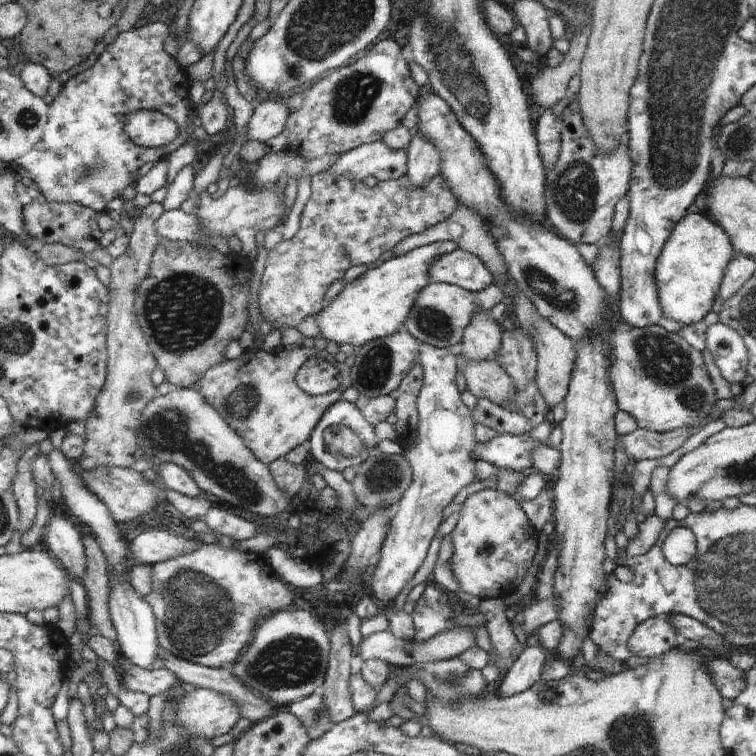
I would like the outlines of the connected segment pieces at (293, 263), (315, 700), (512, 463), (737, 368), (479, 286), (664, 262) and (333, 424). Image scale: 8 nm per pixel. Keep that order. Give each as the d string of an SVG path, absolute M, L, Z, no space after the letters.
M328 171L311 176L311 195L300 216L300 227L295 236L286 242L276 243L268 253L267 263L258 292L259 308L264 320L272 325L272 332L264 336L259 345L270 352L281 342L281 328L298 326L306 316L319 313L324 294L336 280L342 280L351 266L372 265L388 250L392 250L403 238L421 233L431 226L444 222L458 207L459 200L448 188L441 172L423 187L413 185L408 175L378 183L369 187L365 183L346 177L335 177Z
M320 693L290 703L286 706L285 711L292 713L300 720L312 741L322 738L333 725Z
M496 435L492 440L484 444L475 443L471 457L475 460L485 460L500 466L510 468L511 471L528 473L534 470L532 451L542 442L529 436L521 435Z
M718 322L708 326L705 341L720 374L736 389L744 387L749 358L738 332Z
M460 248L435 259L429 268L431 282L448 283L477 293L494 282L489 268Z
M701 213L684 216L656 259L655 284L664 316L685 326L702 321L711 311L726 266L735 255L727 232L716 221Z
M342 400L326 410L321 421L314 427L307 446L311 459L330 470L342 472L348 466L362 464L377 448L379 440L374 427L364 418L360 409L354 403Z

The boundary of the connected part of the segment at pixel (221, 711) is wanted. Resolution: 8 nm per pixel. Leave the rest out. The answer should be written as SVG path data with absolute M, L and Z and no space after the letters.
M198 688L187 689L176 713L177 723L193 737L210 740L228 734L240 718L239 706L228 695Z

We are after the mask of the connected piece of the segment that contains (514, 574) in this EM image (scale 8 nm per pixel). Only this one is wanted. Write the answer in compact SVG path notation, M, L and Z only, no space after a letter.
M485 489L471 494L461 505L460 518L448 537L453 542L452 572L460 582L463 597L504 598L516 591L531 567L539 544L539 532L530 524L520 503L508 493Z

